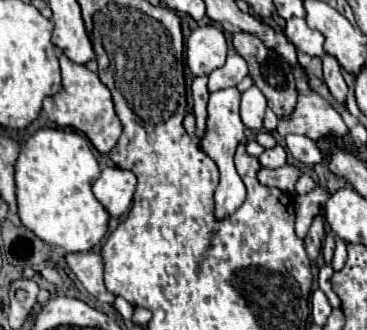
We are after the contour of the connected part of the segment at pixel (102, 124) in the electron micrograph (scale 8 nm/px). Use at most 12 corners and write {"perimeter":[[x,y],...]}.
{"perimeter":[[60,58],[64,90],[44,100],[62,128],[98,152],[122,134],[110,90],[82,64]]}

